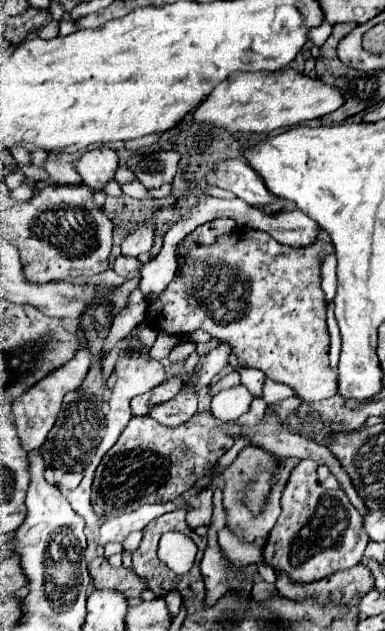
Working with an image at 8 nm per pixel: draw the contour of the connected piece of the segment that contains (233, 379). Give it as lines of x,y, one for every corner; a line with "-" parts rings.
234,371
232,374
228,374
228,376
224,376
220,382
216,382
212,388
210,388
210,396
214,396
214,394
218,394
220,390
224,390
224,388
230,388
230,386
238,386
240,384
240,375
238,372

